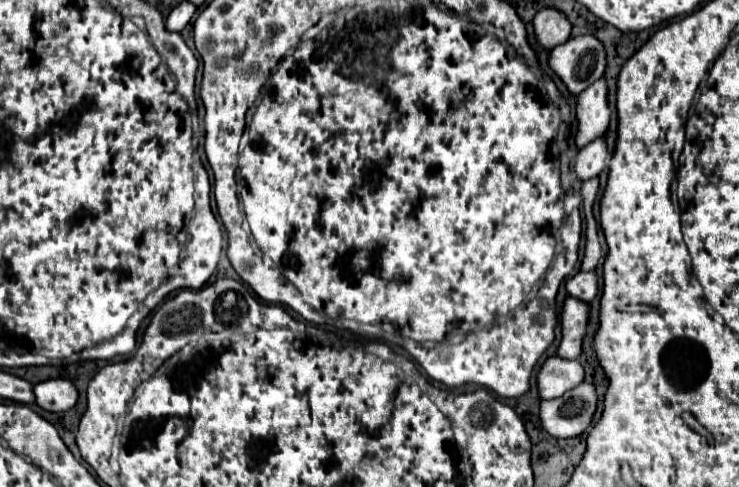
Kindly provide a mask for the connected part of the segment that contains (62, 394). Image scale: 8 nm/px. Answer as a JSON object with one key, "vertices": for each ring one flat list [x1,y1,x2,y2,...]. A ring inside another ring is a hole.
{"vertices":[[57,378,57,380,45,380,33,386,37,404,49,412,67,412,71,410,77,400,79,392,73,382,67,378]]}

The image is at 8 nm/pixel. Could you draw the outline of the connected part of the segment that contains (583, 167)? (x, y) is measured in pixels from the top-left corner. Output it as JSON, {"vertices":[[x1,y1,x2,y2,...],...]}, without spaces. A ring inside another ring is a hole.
{"vertices":[[599,136,597,140,583,146,575,160,575,176,581,180,589,180,601,174,601,170,607,166,611,158,611,150,607,146,607,138]]}

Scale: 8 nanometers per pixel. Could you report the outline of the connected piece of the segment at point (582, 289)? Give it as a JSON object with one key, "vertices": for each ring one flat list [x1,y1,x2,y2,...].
{"vertices":[[577,272,569,282,567,282,567,292,569,296,575,296,583,302,591,302,599,288,597,288,597,274,595,272]]}

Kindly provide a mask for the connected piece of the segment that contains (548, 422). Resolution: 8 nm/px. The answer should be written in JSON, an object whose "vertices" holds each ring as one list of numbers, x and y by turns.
{"vertices":[[583,382,561,398,541,402,543,428,557,438,581,436,597,410,597,390,593,384]]}

